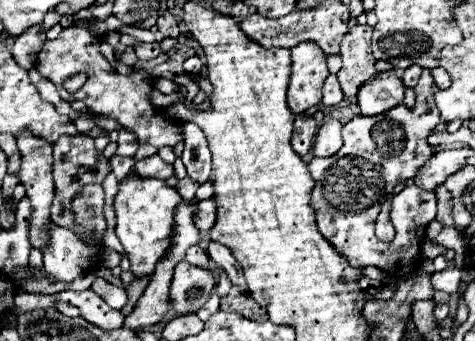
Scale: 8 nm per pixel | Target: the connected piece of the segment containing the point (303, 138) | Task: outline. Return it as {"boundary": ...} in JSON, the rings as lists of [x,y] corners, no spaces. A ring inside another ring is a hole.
{"boundary":[[[297,114],[295,116],[295,130],[293,130],[293,150],[299,156],[307,156],[313,148],[315,142],[315,134],[317,134],[317,122],[313,116],[305,116],[305,114]]]}

